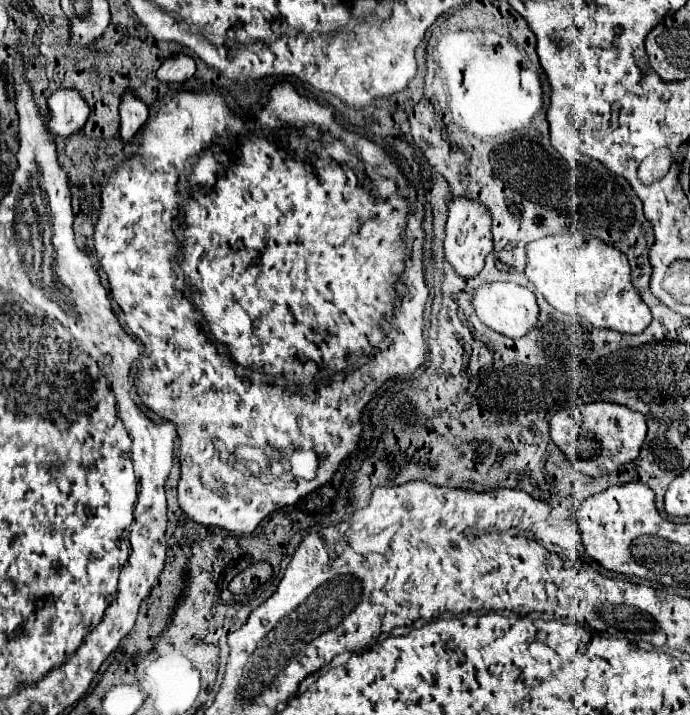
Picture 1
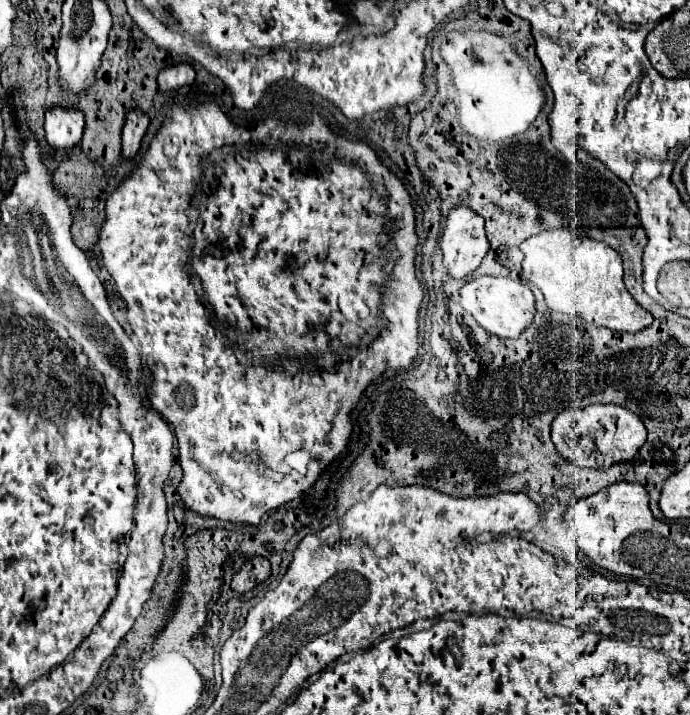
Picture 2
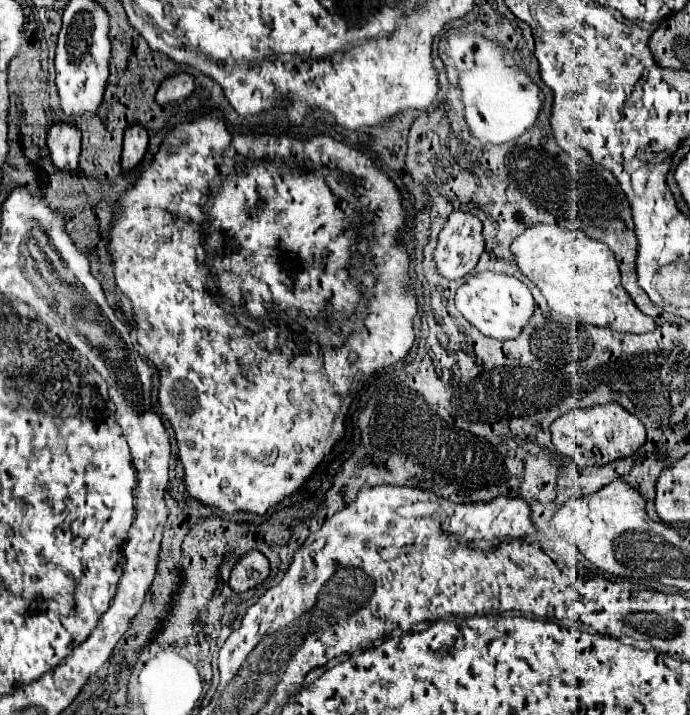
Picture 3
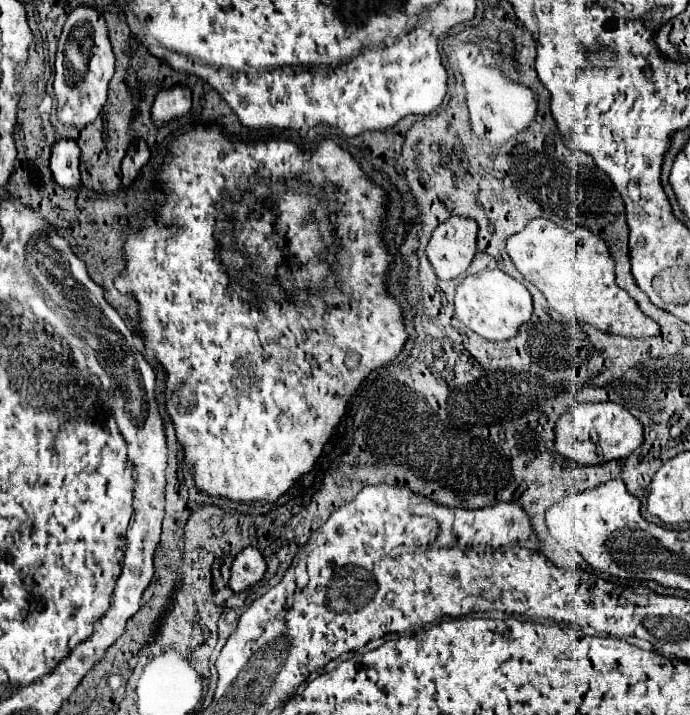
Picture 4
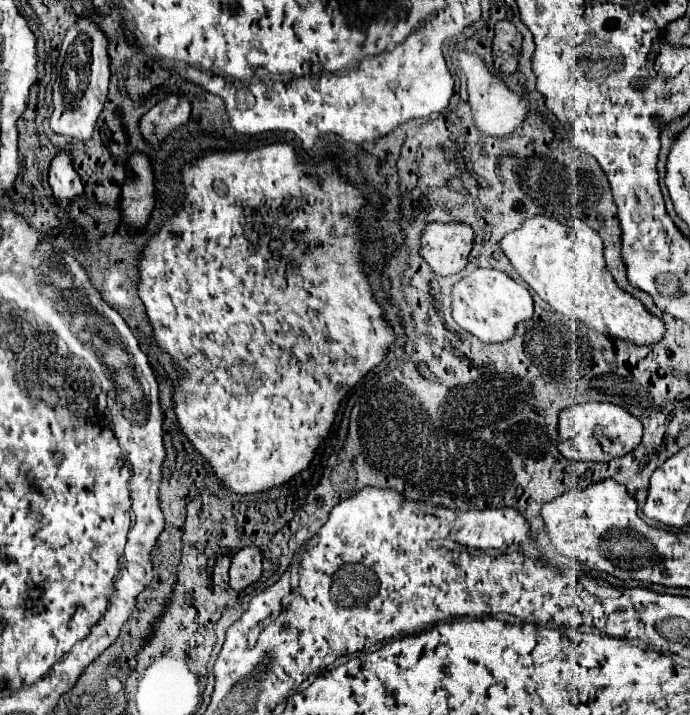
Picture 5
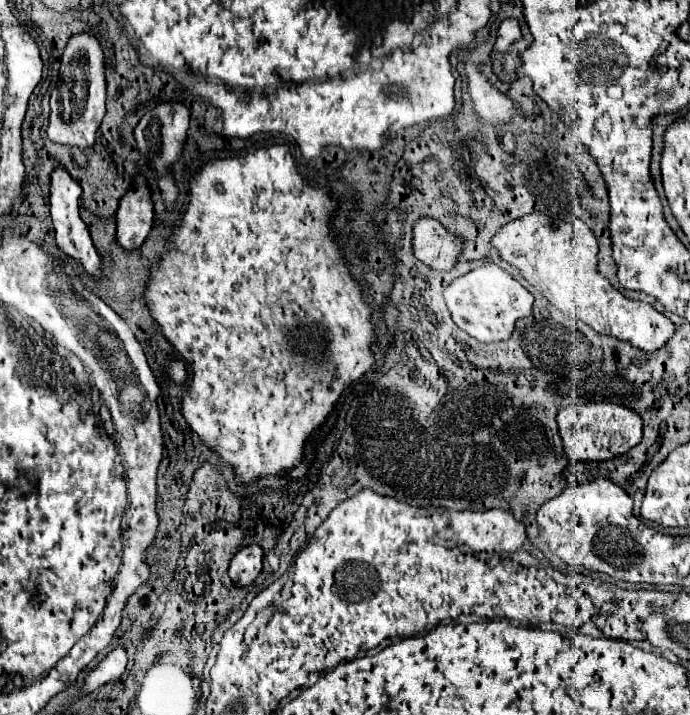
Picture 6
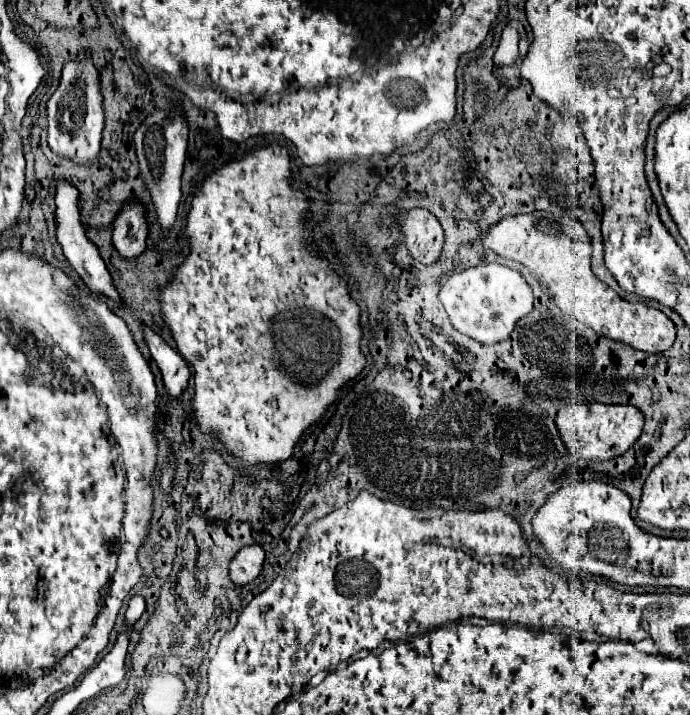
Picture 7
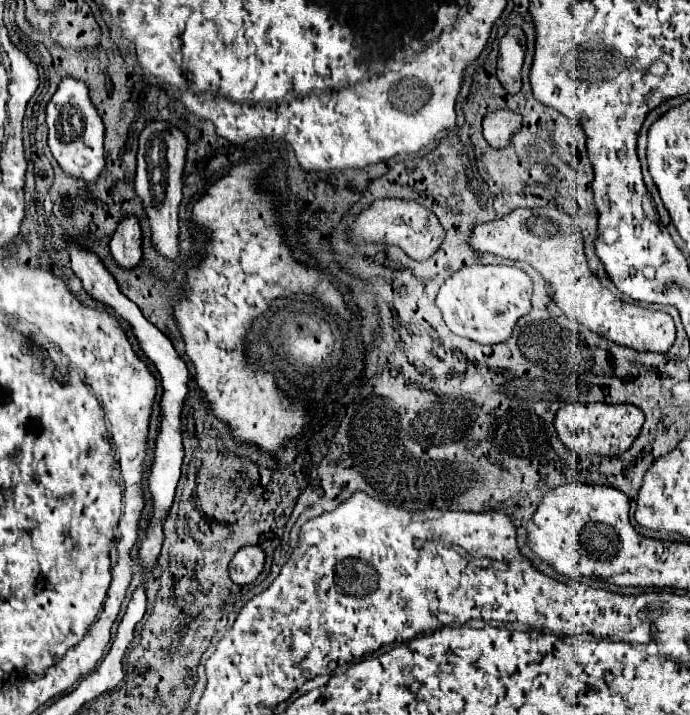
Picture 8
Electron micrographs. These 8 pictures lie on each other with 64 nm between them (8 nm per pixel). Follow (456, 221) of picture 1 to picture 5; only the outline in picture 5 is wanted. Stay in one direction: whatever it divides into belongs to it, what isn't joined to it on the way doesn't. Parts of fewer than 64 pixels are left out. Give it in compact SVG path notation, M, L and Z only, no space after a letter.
M424 224L420 256L440 276L450 276L466 266L472 250L472 228L468 224Z

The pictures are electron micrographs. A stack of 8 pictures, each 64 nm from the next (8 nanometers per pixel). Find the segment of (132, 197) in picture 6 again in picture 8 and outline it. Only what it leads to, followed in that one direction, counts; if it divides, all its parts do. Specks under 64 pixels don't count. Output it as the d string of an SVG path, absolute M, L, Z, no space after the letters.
M124 218L118 224L118 230L114 232L110 240L110 254L116 262L116 266L124 270L132 270L140 264L142 258L142 232L136 218Z

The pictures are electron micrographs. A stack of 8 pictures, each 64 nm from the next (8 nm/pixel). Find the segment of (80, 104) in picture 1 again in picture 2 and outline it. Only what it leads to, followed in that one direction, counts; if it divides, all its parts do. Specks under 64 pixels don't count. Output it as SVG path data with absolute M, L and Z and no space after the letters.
M52 108L46 112L44 136L54 152L70 154L82 140L84 116L76 108Z

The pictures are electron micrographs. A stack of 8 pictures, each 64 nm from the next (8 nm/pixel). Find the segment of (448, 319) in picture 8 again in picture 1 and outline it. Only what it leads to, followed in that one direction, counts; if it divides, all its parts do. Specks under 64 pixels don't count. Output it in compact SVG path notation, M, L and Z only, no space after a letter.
M494 282L494 284L480 284L470 290L470 306L474 308L476 316L482 324L488 328L510 336L510 338L522 338L526 332L530 332L538 320L538 306L536 296L532 290L518 286L514 282Z

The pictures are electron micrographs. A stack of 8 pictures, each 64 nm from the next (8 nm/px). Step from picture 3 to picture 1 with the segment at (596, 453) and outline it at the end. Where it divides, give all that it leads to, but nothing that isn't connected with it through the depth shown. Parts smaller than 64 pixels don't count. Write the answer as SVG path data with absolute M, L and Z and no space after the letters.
M594 402L580 408L564 408L554 414L550 420L550 436L576 470L588 476L598 476L610 474L638 456L646 440L646 420L640 412L626 406Z

